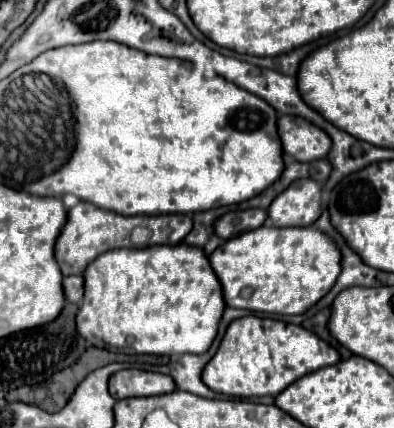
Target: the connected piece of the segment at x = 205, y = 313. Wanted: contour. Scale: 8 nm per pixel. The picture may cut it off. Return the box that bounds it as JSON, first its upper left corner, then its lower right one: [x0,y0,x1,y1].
[76,244,224,354]

